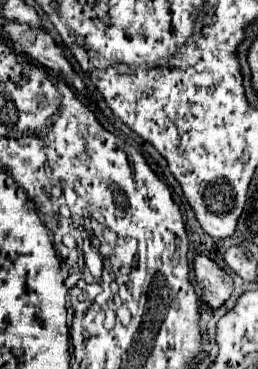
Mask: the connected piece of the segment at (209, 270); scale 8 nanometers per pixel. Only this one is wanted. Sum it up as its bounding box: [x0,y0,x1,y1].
[194,255,232,309]

